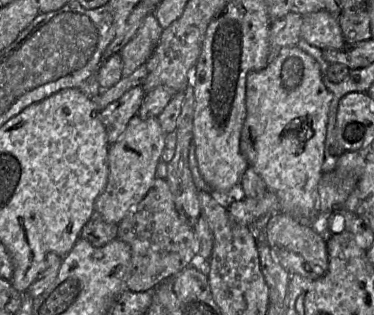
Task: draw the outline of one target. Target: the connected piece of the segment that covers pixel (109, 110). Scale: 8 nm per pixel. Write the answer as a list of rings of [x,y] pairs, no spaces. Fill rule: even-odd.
[[[142,86],[134,87],[101,111],[100,121],[105,127],[109,144],[121,138],[131,118],[138,113],[144,96]]]

